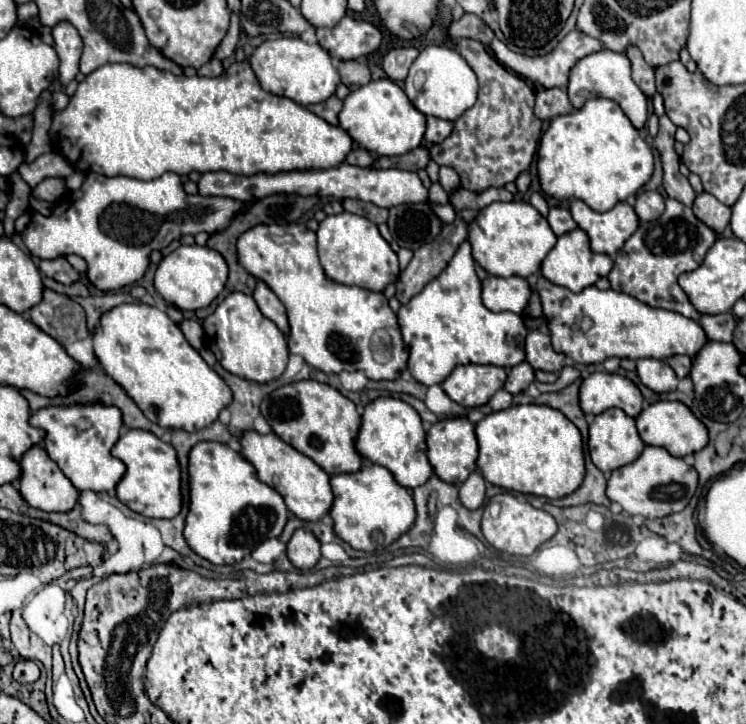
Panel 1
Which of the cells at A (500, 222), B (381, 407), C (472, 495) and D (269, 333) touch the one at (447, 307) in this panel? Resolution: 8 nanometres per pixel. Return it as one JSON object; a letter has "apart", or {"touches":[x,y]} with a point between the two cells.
{"A":{"touches":[471,251]},"B":"apart","C":"apart","D":"apart"}

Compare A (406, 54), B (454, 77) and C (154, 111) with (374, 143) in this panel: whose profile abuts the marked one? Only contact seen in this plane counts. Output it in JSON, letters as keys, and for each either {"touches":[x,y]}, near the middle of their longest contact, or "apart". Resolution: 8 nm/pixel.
{"A":{"touches":[393,80]},"B":{"touches":[411,102]},"C":{"touches":[346,131]}}

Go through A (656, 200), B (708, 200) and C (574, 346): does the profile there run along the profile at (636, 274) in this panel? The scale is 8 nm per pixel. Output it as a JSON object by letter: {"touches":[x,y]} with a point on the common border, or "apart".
{"A":{"touches":[659,215]},"B":{"touches":[703,222]},"C":{"touches":[653,306]}}

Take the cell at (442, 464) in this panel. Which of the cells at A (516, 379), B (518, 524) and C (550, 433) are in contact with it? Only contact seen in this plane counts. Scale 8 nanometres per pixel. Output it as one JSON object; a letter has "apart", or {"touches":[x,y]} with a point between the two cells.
{"A":"apart","B":"apart","C":{"touches":[477,446]}}

